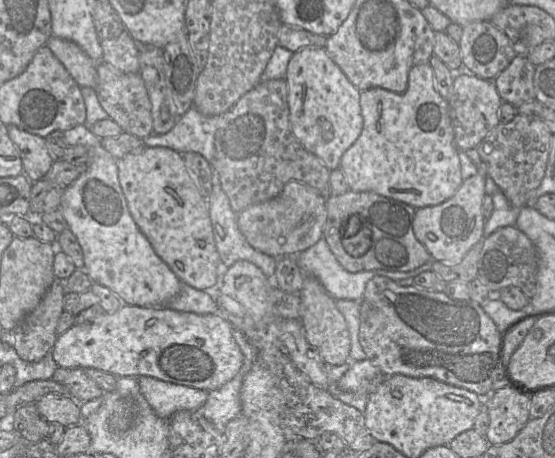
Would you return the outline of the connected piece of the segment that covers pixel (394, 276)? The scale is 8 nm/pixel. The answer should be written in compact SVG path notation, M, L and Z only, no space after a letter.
M323 236L318 240L317 243L315 243L313 246L311 246L307 250L297 254L297 255L287 255L287 256L294 256L293 259L296 262L296 264L298 265L298 267L301 269L301 271L305 275L309 275L309 276L316 278L321 283L321 285L324 287L324 289L327 291L327 293L330 294L335 300L345 299L345 300L353 300L353 301L360 301L362 299L368 281L376 276L386 277L394 282L396 282L398 280L408 279L408 278L414 279L417 275L419 275L422 272L431 271L432 270L432 262L434 261L433 259L431 259L428 262L426 262L424 265L422 265L421 267L418 267L415 270L410 271L410 272L391 272L391 271L379 269L379 270L350 273L347 270L345 270L339 264L339 262L336 260L335 256L331 252L329 246L328 246L326 240L323 238Z

